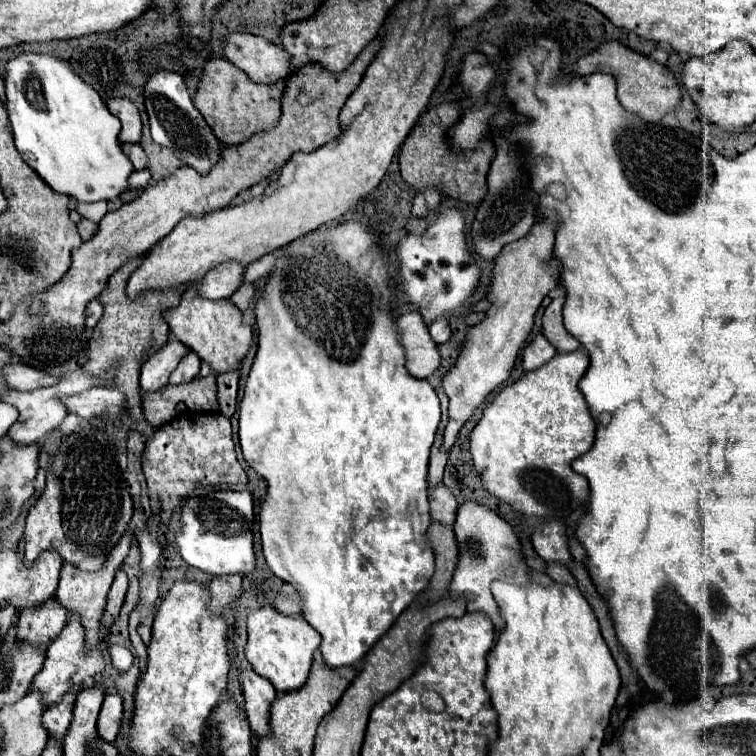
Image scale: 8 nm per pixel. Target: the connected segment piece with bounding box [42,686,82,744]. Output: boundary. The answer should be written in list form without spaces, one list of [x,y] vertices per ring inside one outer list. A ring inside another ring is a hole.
[[[76,686],[74,690],[70,690],[60,704],[56,706],[50,706],[44,714],[42,714],[42,726],[46,728],[48,736],[52,740],[56,740],[58,744],[62,744],[66,732],[68,732],[68,726],[70,726],[70,720],[72,720],[72,708],[74,708],[74,700],[76,700],[76,694],[82,690],[82,686]]]

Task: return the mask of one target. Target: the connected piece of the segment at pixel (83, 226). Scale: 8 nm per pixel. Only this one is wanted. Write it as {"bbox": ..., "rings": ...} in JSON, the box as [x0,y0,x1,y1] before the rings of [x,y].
{"bbox":[76,218,98,240],"rings":[[[82,218],[76,226],[78,226],[78,232],[80,232],[82,240],[90,240],[98,232],[98,224],[92,222],[92,220],[86,220],[86,218]]]}

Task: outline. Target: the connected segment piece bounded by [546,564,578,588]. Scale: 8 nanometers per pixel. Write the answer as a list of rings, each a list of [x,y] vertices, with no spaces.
[[[548,564],[548,576],[554,580],[554,582],[560,582],[560,584],[570,584],[574,588],[578,588],[576,584],[576,578],[572,576],[572,572],[564,566],[564,564]]]

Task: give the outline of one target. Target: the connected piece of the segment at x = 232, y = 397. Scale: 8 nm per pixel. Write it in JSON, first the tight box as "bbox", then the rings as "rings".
{"bbox":[216,370,240,418],"rings":[[[234,370],[234,372],[228,372],[228,374],[218,374],[218,376],[216,376],[220,412],[224,412],[228,418],[232,418],[232,414],[234,414],[234,410],[236,410],[238,374],[240,374],[240,370]]]}

